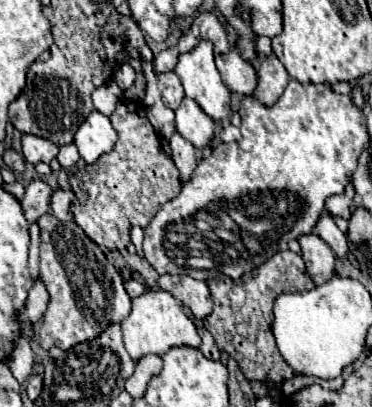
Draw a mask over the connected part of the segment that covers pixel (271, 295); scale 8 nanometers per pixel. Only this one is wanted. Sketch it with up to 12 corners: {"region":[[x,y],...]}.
{"region":[[280,251],[248,287],[208,279],[204,327],[250,381],[280,385],[296,371],[272,337],[282,293],[316,287],[302,257]]}

